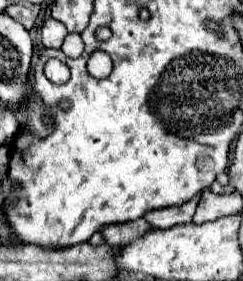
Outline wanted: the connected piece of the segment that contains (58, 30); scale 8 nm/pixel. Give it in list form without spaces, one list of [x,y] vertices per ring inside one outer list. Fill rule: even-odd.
[[[48,18],[41,28],[42,44],[47,49],[60,49],[66,34],[68,34],[68,30],[64,28],[64,24],[60,24],[54,18]]]

